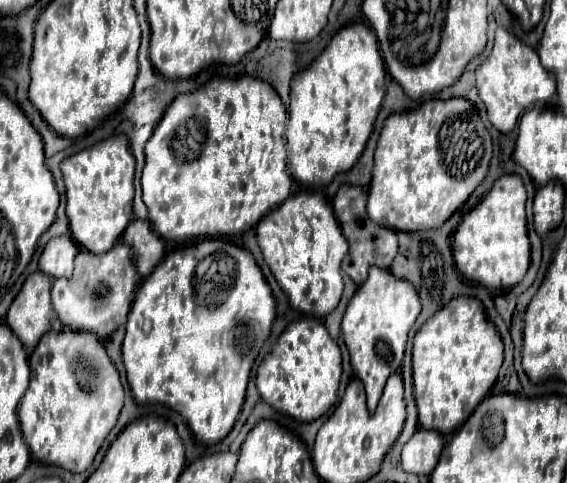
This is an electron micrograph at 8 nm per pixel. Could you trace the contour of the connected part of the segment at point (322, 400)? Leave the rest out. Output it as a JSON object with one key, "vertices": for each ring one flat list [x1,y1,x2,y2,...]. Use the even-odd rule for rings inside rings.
{"vertices":[[302,318,290,322,278,336,272,352,258,368,256,386,266,404,302,422,312,422,322,416,336,400,342,374,342,352,336,340,328,334,322,320]]}

